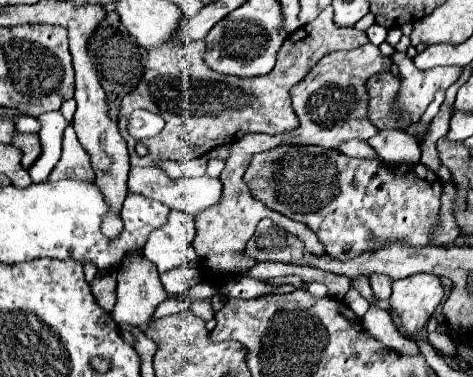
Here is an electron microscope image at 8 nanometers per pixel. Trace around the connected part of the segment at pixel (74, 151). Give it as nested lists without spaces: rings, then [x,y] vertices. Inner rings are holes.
[[[72,124],[64,132],[64,144],[62,144],[62,158],[56,164],[56,168],[50,174],[50,180],[64,180],[64,178],[76,178],[82,181],[94,181],[95,173],[92,172],[90,156],[80,146],[76,132]]]

